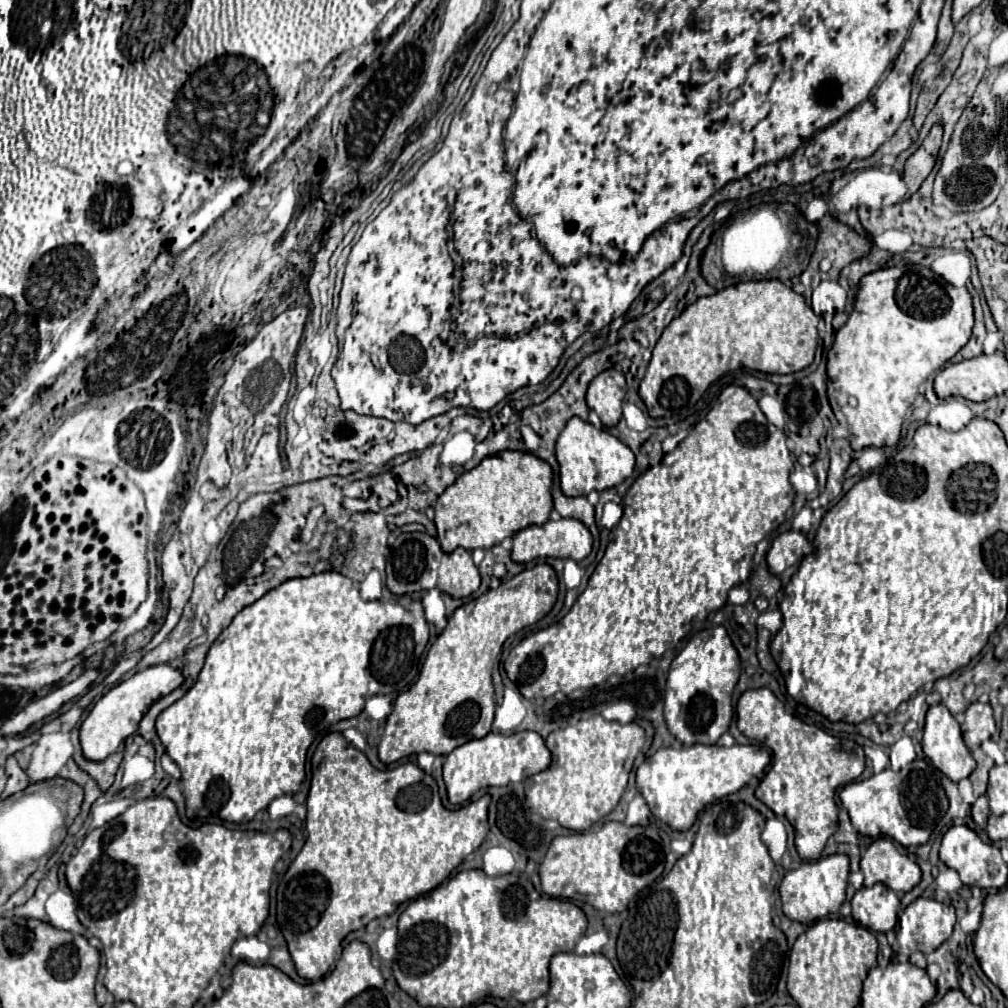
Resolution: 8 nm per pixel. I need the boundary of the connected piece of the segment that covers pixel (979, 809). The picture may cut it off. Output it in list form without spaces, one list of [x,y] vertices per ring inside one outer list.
[[[981,795],[971,808],[971,815],[973,821],[979,825],[979,827],[985,827],[989,818],[989,805],[988,799],[985,795]]]

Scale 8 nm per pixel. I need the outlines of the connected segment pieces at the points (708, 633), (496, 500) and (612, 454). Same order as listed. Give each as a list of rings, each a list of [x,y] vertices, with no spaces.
[[[725,627],[699,631],[673,659],[665,687],[665,721],[669,733],[691,747],[695,743],[715,745],[733,719],[731,695],[739,679],[739,655]]]
[[[503,451],[501,455],[485,457],[475,469],[459,475],[457,481],[439,495],[433,507],[441,549],[445,553],[457,547],[469,551],[489,549],[525,527],[545,523],[553,509],[551,481],[551,467],[531,453]]]
[[[571,417],[565,429],[557,439],[557,461],[559,461],[559,481],[561,491],[569,497],[589,495],[591,491],[603,491],[619,485],[633,473],[635,455],[627,445],[623,445],[617,437],[607,433],[605,429],[597,429],[579,417]]]

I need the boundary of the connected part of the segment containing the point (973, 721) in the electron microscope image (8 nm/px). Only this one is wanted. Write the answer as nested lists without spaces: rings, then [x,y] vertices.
[[[971,703],[965,711],[965,721],[961,725],[963,739],[969,749],[981,745],[985,739],[989,739],[995,733],[995,721],[993,721],[993,709],[989,703]]]

